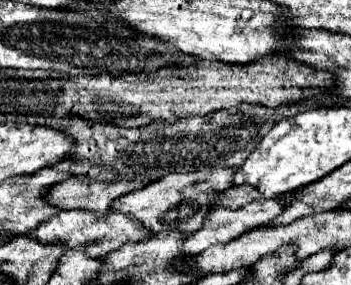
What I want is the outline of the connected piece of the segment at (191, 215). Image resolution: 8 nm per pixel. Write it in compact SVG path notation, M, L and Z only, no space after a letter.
M225 166L193 170L193 172L185 172L185 174L171 172L141 190L125 194L121 200L117 200L113 204L113 210L135 216L145 228L149 228L153 232L179 228L179 230L185 230L191 234L203 226L207 214L213 208L213 202L217 198L221 198L227 188L233 188L235 172L237 172L235 168L225 168Z

